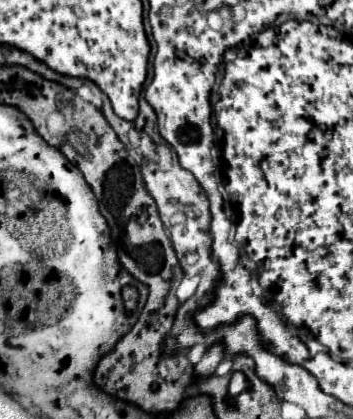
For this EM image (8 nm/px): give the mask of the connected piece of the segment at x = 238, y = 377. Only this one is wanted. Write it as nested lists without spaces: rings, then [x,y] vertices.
[[[238,371],[233,373],[228,388],[229,403],[233,403],[235,397],[237,397],[237,393],[241,393],[241,391],[245,391],[245,389],[249,389],[249,387],[251,387],[251,385],[249,385],[249,381],[242,372]]]

